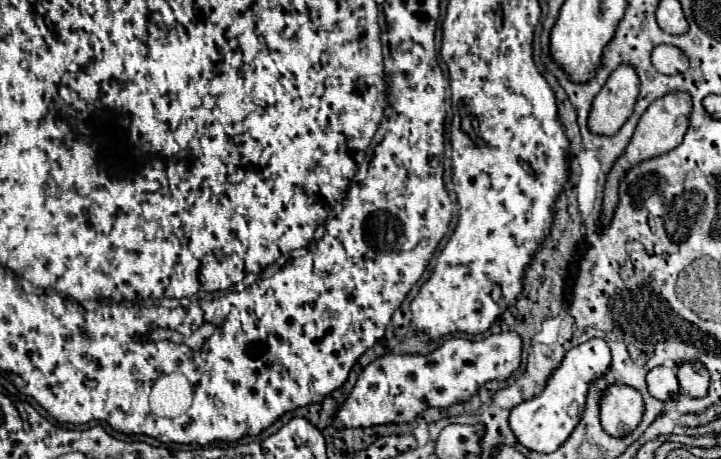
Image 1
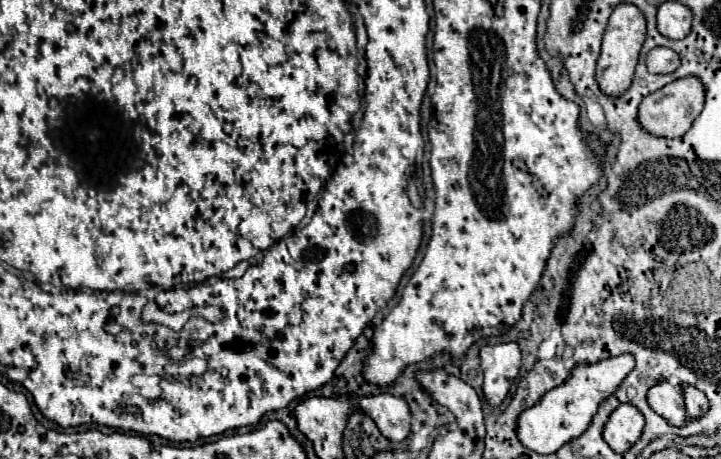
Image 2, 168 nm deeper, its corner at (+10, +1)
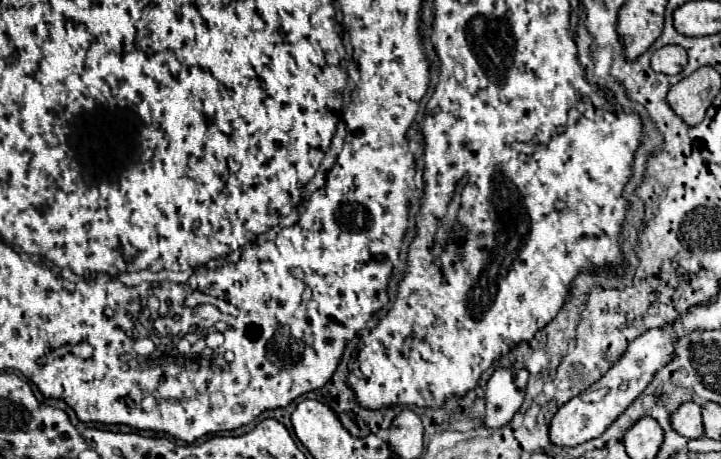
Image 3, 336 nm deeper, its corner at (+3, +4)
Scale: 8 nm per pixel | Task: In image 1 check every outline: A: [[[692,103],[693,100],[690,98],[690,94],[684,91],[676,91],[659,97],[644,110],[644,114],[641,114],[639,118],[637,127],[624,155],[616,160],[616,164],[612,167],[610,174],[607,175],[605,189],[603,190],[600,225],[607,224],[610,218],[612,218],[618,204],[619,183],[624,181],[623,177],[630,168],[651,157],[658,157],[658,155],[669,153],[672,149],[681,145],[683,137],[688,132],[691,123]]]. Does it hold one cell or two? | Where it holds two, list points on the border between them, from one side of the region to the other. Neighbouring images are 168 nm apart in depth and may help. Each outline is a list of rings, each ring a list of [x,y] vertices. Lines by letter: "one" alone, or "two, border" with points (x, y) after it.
A: one

